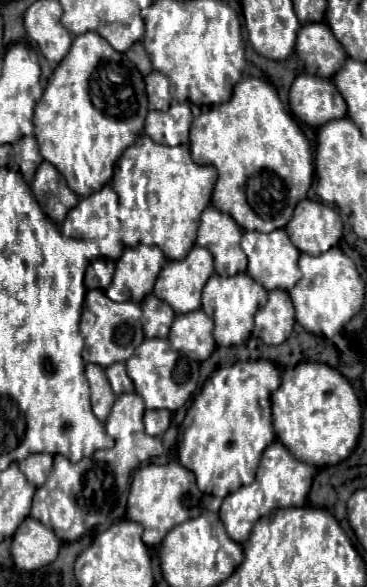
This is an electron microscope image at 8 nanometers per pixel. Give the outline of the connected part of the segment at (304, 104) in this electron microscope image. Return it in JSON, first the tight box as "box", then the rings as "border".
{"box":[289,74,347,128],"border":[[[309,74],[297,76],[291,84],[289,106],[295,120],[315,128],[347,114],[347,104],[335,84],[327,78]]]}

